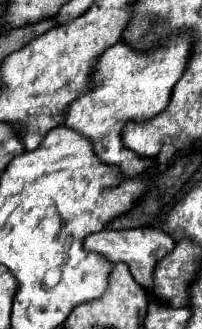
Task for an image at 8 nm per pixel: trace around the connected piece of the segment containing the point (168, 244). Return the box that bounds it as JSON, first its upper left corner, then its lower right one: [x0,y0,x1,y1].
[84,227,174,287]

